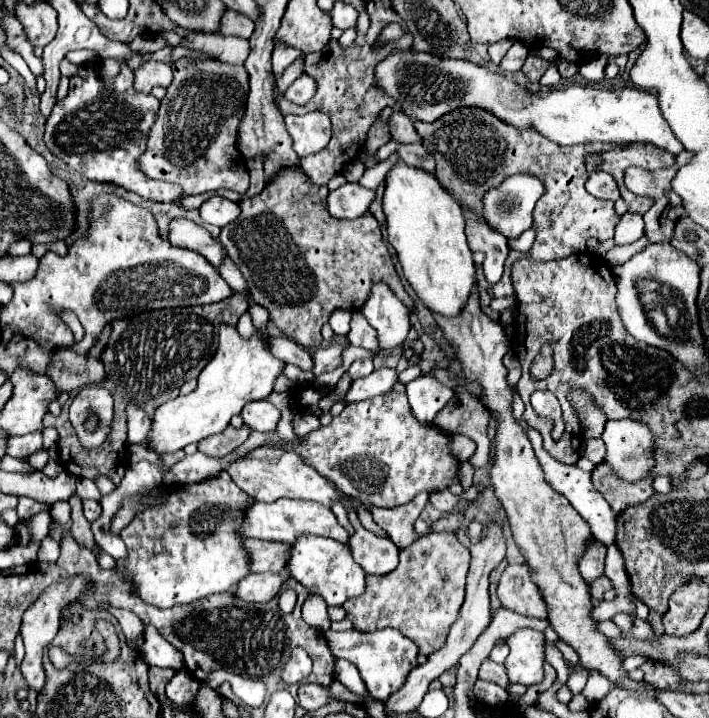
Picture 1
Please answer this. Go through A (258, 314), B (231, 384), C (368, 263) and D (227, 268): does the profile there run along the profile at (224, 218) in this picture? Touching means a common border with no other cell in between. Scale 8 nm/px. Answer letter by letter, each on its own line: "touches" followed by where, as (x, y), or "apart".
A: apart
B: apart
C: touches (236, 218)
D: apart

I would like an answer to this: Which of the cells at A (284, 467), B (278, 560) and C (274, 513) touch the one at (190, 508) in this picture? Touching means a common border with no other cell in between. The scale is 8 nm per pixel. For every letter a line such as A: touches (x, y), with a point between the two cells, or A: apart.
A: touches (238, 486)
B: touches (247, 554)
C: touches (245, 521)

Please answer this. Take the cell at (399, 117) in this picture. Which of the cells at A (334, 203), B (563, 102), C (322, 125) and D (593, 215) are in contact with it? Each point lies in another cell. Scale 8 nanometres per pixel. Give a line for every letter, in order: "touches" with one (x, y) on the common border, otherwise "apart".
A: apart
B: touches (405, 113)
C: apart
D: touches (416, 131)

